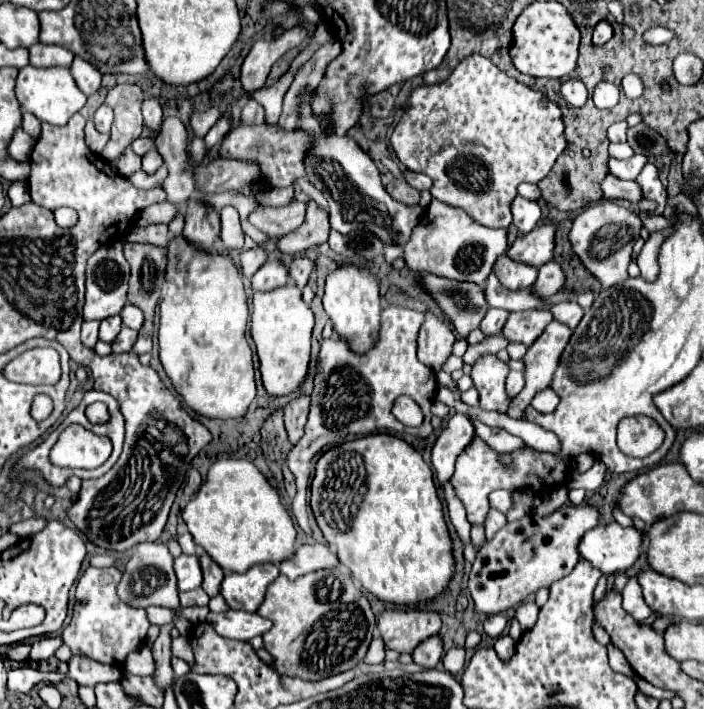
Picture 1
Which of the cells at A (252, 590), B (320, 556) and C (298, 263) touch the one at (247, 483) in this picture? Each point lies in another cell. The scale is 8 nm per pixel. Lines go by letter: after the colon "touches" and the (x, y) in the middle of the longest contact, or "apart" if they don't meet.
A: touches (252, 566)
B: touches (290, 557)
C: apart

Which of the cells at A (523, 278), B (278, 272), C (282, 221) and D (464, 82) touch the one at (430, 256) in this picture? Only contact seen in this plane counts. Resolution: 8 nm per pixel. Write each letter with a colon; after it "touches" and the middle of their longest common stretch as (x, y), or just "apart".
A: touches (496, 259)
B: apart
C: apart
D: touches (468, 215)

